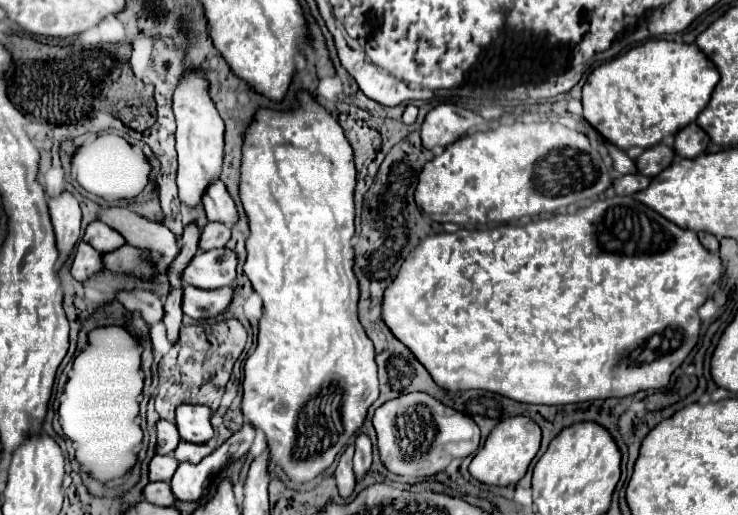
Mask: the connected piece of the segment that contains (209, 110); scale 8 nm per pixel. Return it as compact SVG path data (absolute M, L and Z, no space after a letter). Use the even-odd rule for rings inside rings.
M186 72L174 92L174 116L176 116L176 152L178 152L178 192L180 202L188 208L202 204L202 192L218 180L224 156L224 122L218 116L206 88L206 80L198 72Z

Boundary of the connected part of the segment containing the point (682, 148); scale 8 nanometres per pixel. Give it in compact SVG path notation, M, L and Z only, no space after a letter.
M688 124L682 128L674 138L674 150L682 158L696 158L706 150L706 144L710 142L708 134L698 124Z

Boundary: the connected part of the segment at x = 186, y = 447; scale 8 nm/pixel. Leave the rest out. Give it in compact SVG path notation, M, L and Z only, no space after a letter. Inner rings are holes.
M180 440L178 448L174 450L174 458L178 462L190 462L190 464L198 464L204 456L208 456L212 452L212 448L208 444L192 444L192 442L184 442Z

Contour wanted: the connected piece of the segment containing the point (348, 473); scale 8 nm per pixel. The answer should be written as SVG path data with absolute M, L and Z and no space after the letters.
M348 446L344 450L344 454L340 456L340 462L338 462L338 468L336 468L336 486L338 486L338 492L342 498L348 498L352 492L354 492L354 486L356 486L356 476L354 476L354 470L352 470L352 454L354 454L354 446Z

